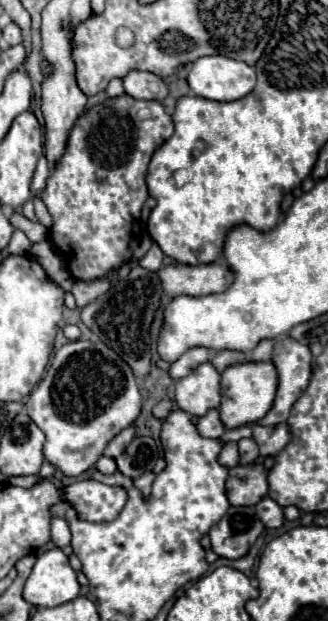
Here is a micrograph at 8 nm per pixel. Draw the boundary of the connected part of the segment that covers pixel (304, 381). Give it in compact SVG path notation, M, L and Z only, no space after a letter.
M290 336L278 338L274 344L272 364L278 372L278 388L274 406L258 422L262 426L274 426L288 420L290 408L300 398L302 390L308 386L312 376L312 354L310 348L292 340Z

